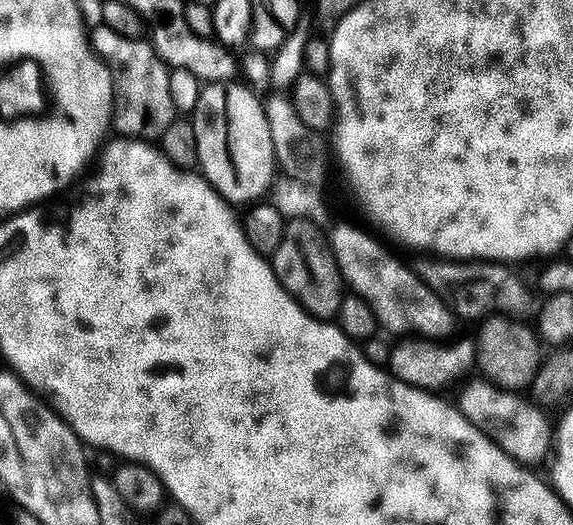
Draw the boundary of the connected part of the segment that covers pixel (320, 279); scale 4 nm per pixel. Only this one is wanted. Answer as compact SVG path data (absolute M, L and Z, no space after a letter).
M310 218L285 221L280 244L272 254L272 267L284 290L303 310L311 316L334 318L344 295L344 281L329 239L313 223Z

